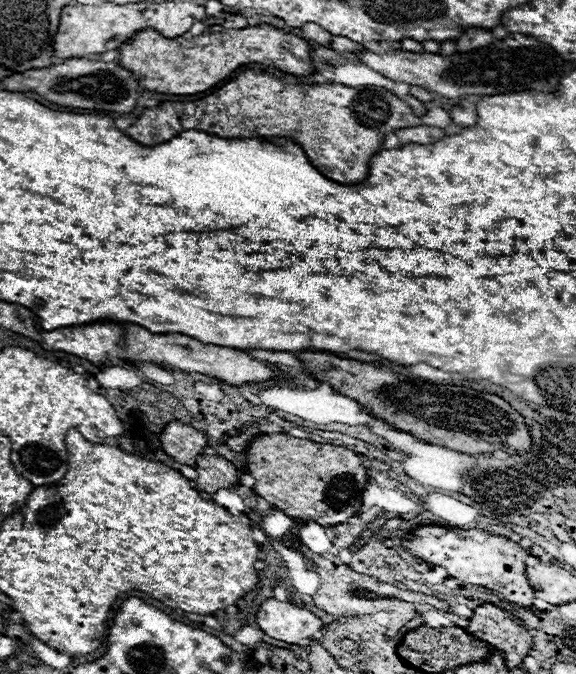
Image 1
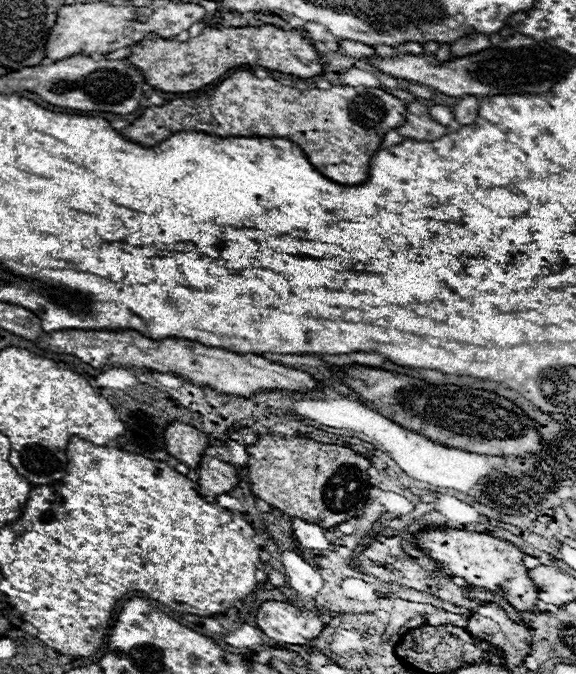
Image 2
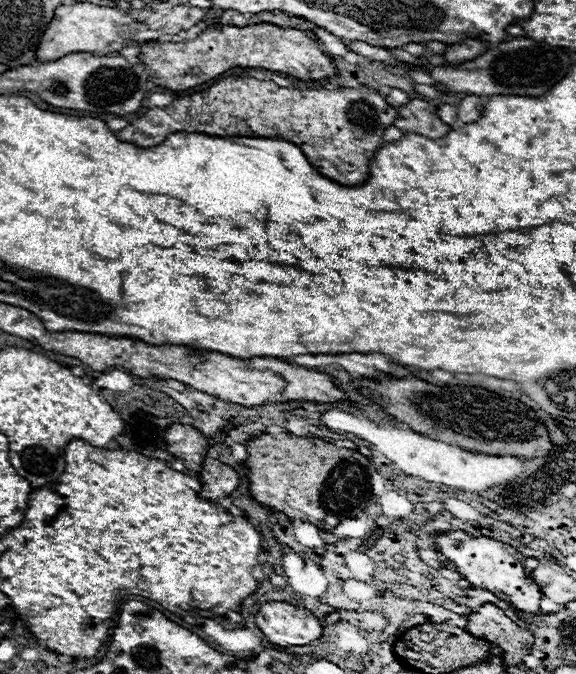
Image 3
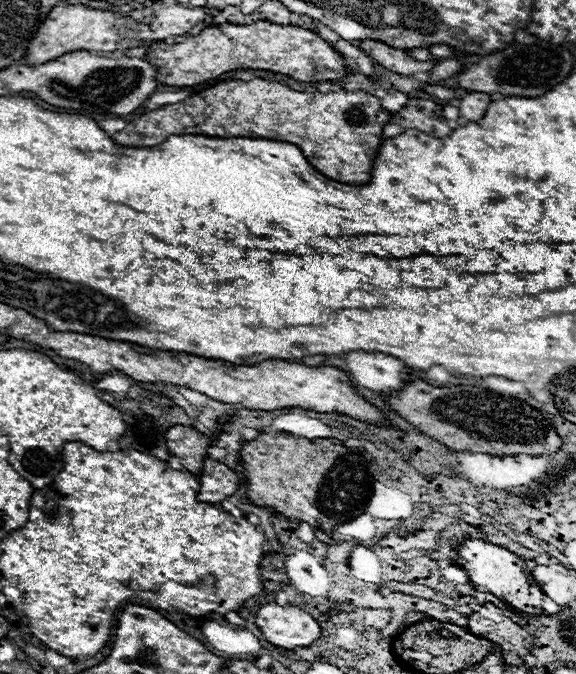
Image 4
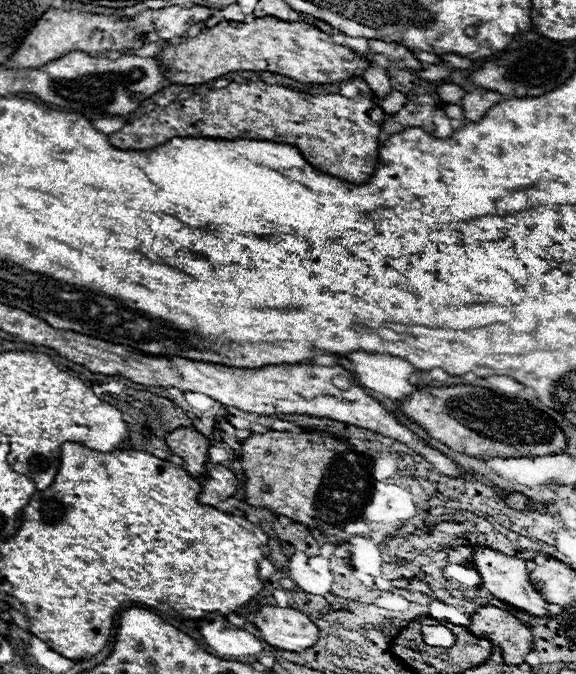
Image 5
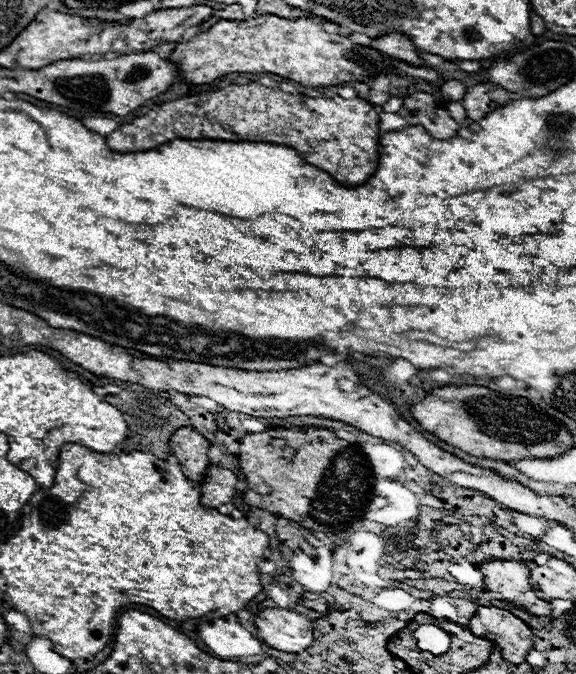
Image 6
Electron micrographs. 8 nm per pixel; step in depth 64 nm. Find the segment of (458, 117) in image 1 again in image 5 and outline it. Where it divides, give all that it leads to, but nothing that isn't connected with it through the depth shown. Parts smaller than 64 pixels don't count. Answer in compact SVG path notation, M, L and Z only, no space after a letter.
M476 88L474 92L468 92L462 100L460 100L460 106L462 106L462 112L464 112L464 118L466 120L480 120L488 108L492 108L492 104L498 104L502 100L500 94L496 92L490 92L490 90L482 90L482 88Z

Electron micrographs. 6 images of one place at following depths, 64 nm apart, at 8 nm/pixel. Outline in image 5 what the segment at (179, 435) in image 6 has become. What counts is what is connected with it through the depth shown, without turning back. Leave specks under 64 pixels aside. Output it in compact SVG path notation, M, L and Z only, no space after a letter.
M176 428L166 436L166 444L172 454L182 458L182 468L194 478L202 478L208 462L210 440L194 428Z

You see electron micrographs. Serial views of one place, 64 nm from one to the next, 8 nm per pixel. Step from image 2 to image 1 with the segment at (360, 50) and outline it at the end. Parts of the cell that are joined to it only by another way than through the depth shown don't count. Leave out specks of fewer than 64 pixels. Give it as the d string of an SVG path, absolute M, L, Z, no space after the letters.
M332 36L332 40L330 40L330 46L328 46L328 48L338 50L338 52L358 52L358 50L364 50L360 44L352 42L352 40L344 38L344 36Z

